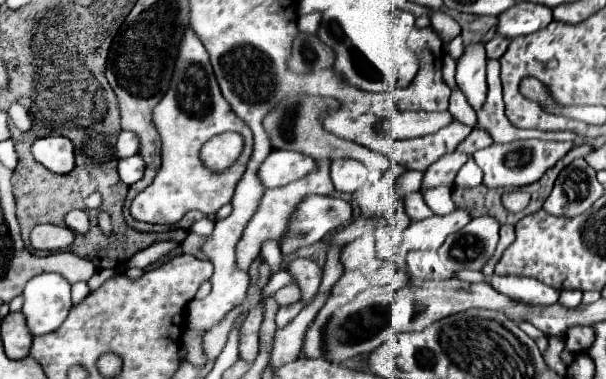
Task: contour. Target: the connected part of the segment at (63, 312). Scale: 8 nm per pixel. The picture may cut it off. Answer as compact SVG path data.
M42 273L30 279L22 297L22 313L34 337L56 331L72 307L70 283L54 273Z

